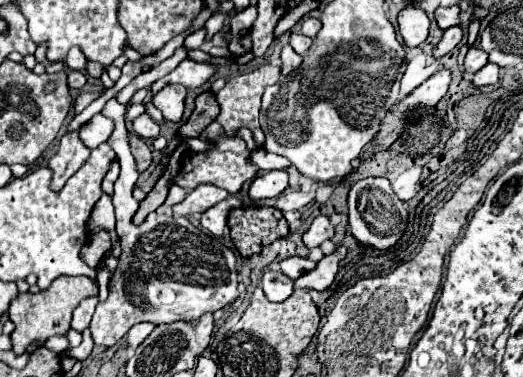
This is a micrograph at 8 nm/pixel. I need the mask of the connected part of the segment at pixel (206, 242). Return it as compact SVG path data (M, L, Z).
M114 97L102 109L102 115L114 119L116 129L108 139L108 145L116 151L122 171L114 183L114 207L116 207L116 233L120 237L122 255L118 267L110 279L110 295L106 303L96 305L89 329L94 344L110 347L118 343L124 333L142 321L172 323L176 319L196 321L206 311L218 311L238 297L236 257L212 235L194 227L186 217L148 215L146 223L132 225L138 201L132 197L132 189L140 177L136 159L130 151L128 129L124 125L126 105L120 105Z

